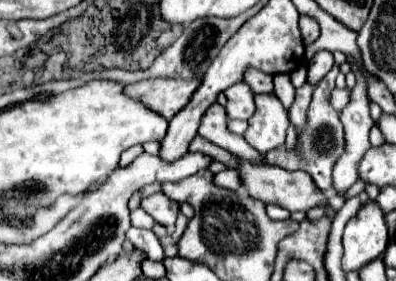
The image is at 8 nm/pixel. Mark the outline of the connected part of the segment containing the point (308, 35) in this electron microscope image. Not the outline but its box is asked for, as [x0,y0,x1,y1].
[300,16,320,44]

